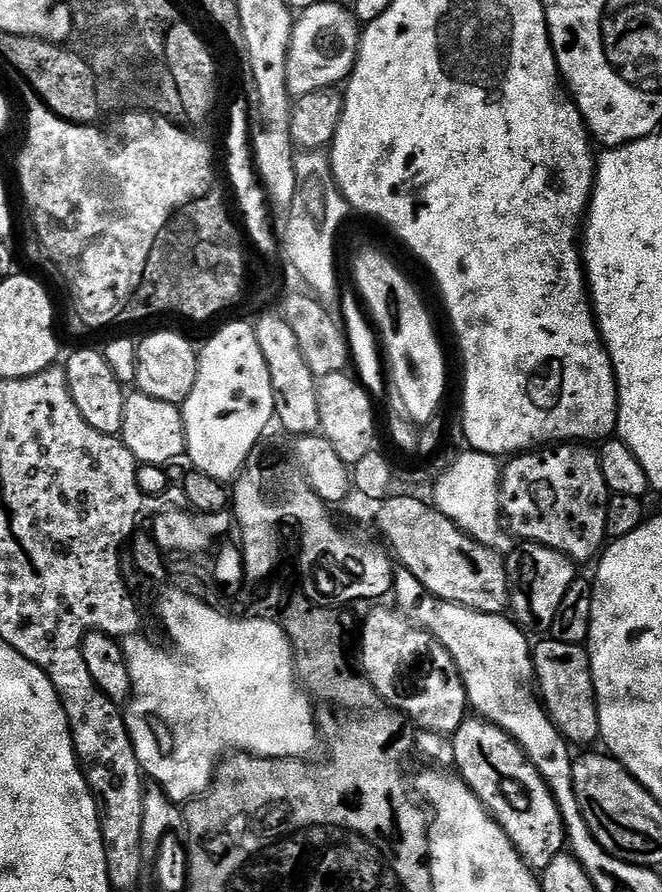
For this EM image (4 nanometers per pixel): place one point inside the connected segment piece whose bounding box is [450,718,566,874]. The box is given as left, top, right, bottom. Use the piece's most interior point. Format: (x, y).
(491, 764)

